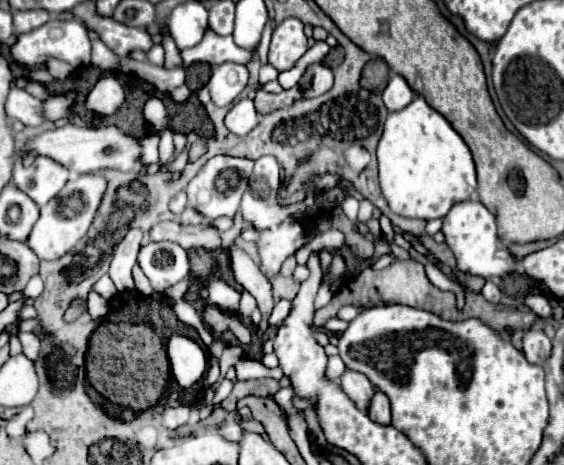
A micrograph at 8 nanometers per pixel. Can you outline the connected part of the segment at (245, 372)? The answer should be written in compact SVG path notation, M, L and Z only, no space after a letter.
M243 357L235 365L236 377L238 380L259 379L264 377L271 377L280 380L284 377L283 372L279 367L267 368L259 361L251 360Z

